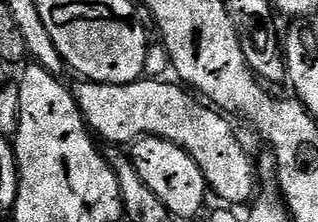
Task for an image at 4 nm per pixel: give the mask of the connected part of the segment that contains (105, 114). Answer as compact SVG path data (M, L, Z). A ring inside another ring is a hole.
M143 77L135 83L124 85L89 81L73 84L72 94L82 111L82 118L86 120L87 128L99 140L107 139L110 143L130 145L148 135L172 141L184 148L194 158L196 165L200 165L207 188L213 194L215 191L223 204L249 204L256 195L254 163L249 153L242 148L233 125L226 120L229 118L213 106L201 107L197 103L199 100L185 86L177 82L161 83L158 79L150 78Z

